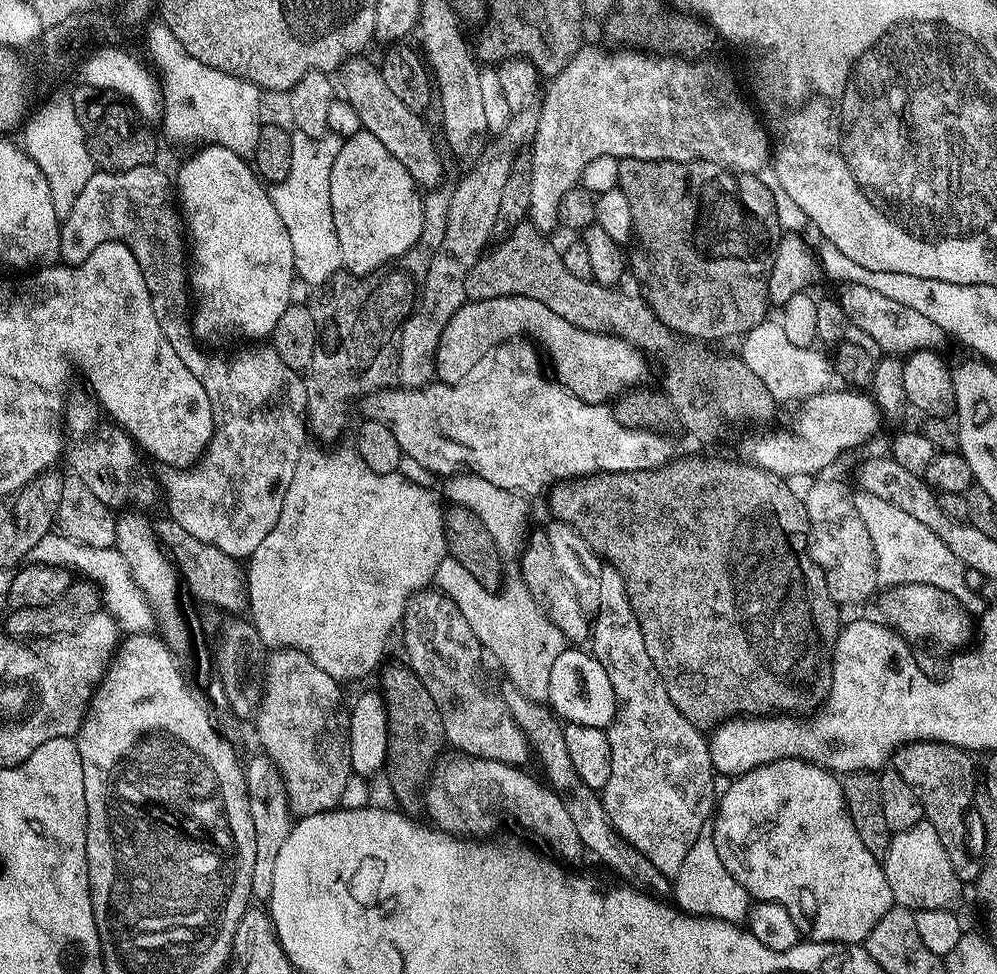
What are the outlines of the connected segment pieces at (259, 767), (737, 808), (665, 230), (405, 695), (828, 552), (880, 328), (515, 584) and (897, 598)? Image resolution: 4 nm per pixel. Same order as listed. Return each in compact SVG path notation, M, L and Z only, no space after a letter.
M257 754L252 761L243 765L244 769L244 781L248 787L248 801L250 802L250 818L254 822L254 874L252 875L252 894L253 897L259 898L260 895L264 895L264 898L271 897L272 895L272 879L274 878L274 861L278 859L278 850L282 850L282 845L285 844L286 838L290 838L290 830L294 823L294 817L292 809L288 807L288 795L286 794L286 788L280 777L280 772L277 771L276 767L273 766L272 761L263 754Z
M775 760L769 764L755 768L742 776L735 777L728 789L721 791L714 809L714 823L710 834L714 838L714 846L718 850L718 858L726 870L748 891L753 901L774 900L781 904L794 918L794 926L798 926L801 937L818 944L858 944L863 945L864 939L874 930L874 926L894 906L890 882L886 882L884 865L866 846L862 846L862 838L858 838L858 830L854 830L854 822L850 822L848 807L844 801L844 785L833 773L819 768L805 760Z
M630 158L620 160L618 166L618 187L626 194L630 202L632 222L632 236L636 249L630 252L630 276L636 279L639 295L650 306L650 310L660 321L681 338L691 338L696 342L712 342L708 340L728 340L731 336L743 337L745 333L754 330L760 323L767 321L770 314L768 299L768 279L774 270L774 258L780 245L782 229L779 222L777 197L760 181L756 174L737 174L721 166L711 164L705 160L643 160Z
M407 663L387 664L383 665L379 673L381 676L378 685L379 693L384 697L384 709L388 719L388 745L382 772L383 775L388 775L388 784L392 787L393 794L402 803L408 804L415 796L417 799L432 767L445 751L442 714L438 714L438 706L434 706L430 690L422 686L422 678L418 678L418 674L414 674L414 670Z
M817 479L808 493L803 493L804 509L810 529L810 551L823 570L830 598L838 606L860 604L877 595L876 555L865 513L856 509L852 492L840 480Z
M867 290L852 292L839 293L840 304L848 317L854 321L855 327L857 324L884 351L881 353L892 358L907 358L918 351L939 349L939 344L946 340L942 326L918 314L918 310L910 310L910 306L902 306L902 302L894 302L894 298L882 298L876 292Z
M520 578L505 579L499 590L485 596L488 597L481 604L467 605L464 608L466 622L470 622L481 645L496 655L497 662L508 675L507 683L511 687L547 690L550 686L550 670L554 667L558 654L562 654L566 647L562 630L558 630L558 626L546 618L538 602L530 598L530 590Z
M898 584L887 589L888 592L884 597L881 595L880 608L884 611L883 619L888 627L897 632L898 635L904 637L909 642L915 640L929 640L936 648L945 648L946 651L952 652L955 648L967 649L974 640L974 620L968 611L958 602L958 598L954 598L950 594L946 594L946 590L938 590L934 586L926 586L925 584Z

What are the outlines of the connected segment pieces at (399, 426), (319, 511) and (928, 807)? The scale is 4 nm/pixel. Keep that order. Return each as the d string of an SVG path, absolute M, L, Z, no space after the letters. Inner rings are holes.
M513 339L510 347L512 347L512 360L502 361L497 368L489 370L488 376L480 376L477 380L465 378L458 384L433 382L425 388L393 386L381 391L375 391L373 392L372 399L368 400L367 404L364 404L363 415L369 420L382 422L387 428L390 428L394 434L394 438L398 438L398 446L400 447L401 453L416 459L426 470L435 474L442 474L442 472L444 472L443 474L452 474L457 470L467 469L473 476L486 478L486 482L494 482L494 486L502 486L502 490L518 492L525 498L533 498L532 496L538 495L540 491L543 493L545 490L551 489L553 484L562 480L592 476L596 472L652 470L673 459L674 452L672 452L672 444L666 440L668 438L665 435L656 432L646 432L644 430L634 430L633 428L622 426L614 418L614 414L608 404L586 404L582 398L578 398L573 392L565 388L563 384L557 382L555 379L549 378L549 380L544 380L543 374L540 373L540 364L536 361L537 349L533 347L527 339Z
M305 447L304 453L298 458L298 466L294 466L294 479L286 490L286 502L282 502L282 514L274 530L266 534L266 539L258 545L258 550L254 550L254 554L246 561L248 612L263 643L268 646L272 644L276 648L297 648L310 658L310 662L314 662L314 666L318 666L318 670L326 670L326 674L330 674L330 678L338 682L364 680L372 671L375 673L385 659L384 647L387 646L392 631L401 627L409 597L433 583L432 579L435 578L440 563L448 556L448 543L444 537L444 508L441 497L437 493L436 497L434 493L432 488L415 485L397 471L378 474L370 470L370 466L366 466L366 462L362 462L362 458L356 453L355 447Z
M916 740L912 744L906 744L899 748L890 761L894 771L902 778L906 778L910 790L914 790L914 794L918 794L924 807L924 819L930 822L930 826L934 826L934 830L938 830L938 834L945 842L948 842L946 843L946 854L962 882L975 882L980 876L980 864L972 861L967 846L954 844L952 841L958 839L964 832L964 811L967 810L968 803L972 800L972 791L978 788L978 768L977 765L976 768L972 765L971 759L973 760L973 757L965 749L955 748L953 744L939 744L936 740Z

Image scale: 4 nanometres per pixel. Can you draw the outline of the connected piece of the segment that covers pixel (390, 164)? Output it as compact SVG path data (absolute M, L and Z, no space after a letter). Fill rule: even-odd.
M361 129L358 134L347 137L341 143L334 166L331 167L328 193L335 233L338 234L341 265L345 271L356 275L372 272L408 252L420 240L426 212L422 210L422 202L416 191L417 185L409 171L374 134Z

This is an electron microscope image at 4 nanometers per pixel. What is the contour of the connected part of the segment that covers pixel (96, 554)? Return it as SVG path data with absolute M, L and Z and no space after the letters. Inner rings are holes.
M53 530L38 546L30 549L25 561L28 564L56 565L59 568L82 572L85 579L94 581L101 591L101 599L109 615L115 616L121 629L129 635L145 635L151 633L156 626L155 613L152 605L145 598L144 592L134 582L126 560L114 546L94 547L78 543L63 533Z

